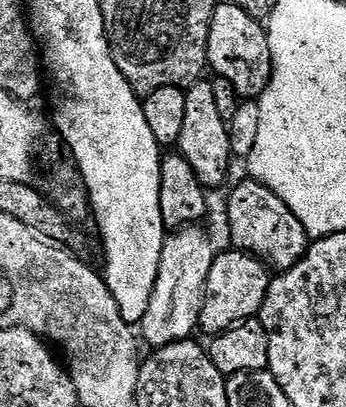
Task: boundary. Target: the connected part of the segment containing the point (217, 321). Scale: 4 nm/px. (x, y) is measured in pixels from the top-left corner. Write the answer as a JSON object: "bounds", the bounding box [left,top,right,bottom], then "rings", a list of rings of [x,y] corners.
{"bounds":[199,251,270,335],"rings":[[[227,251],[228,253],[217,252],[212,258],[212,266],[210,267],[210,275],[206,279],[206,287],[204,288],[204,306],[200,312],[199,328],[205,329],[208,335],[224,333],[227,329],[232,329],[236,325],[241,325],[243,321],[251,321],[259,314],[264,296],[268,290],[268,282],[270,280],[269,266],[263,261],[252,256],[250,253],[241,253],[239,251]]]}

